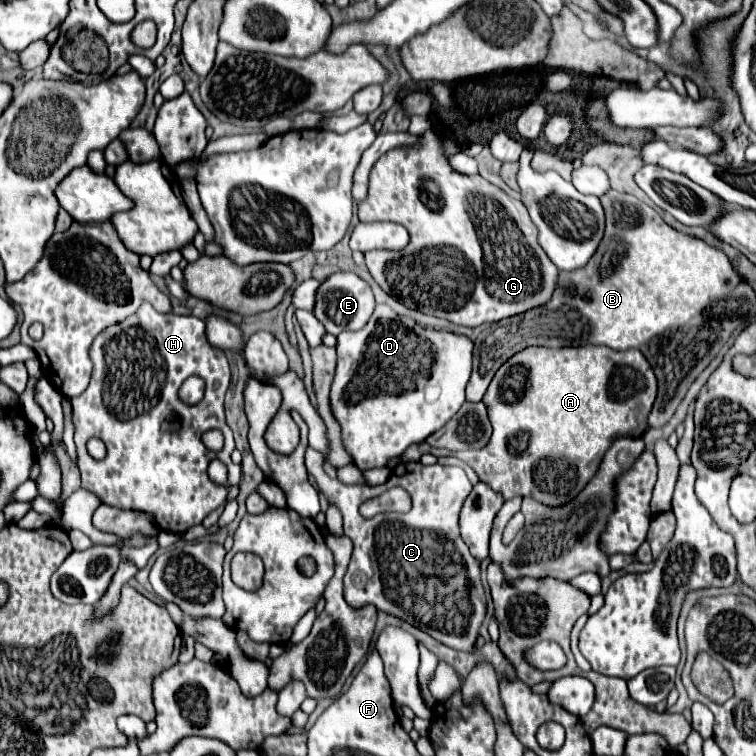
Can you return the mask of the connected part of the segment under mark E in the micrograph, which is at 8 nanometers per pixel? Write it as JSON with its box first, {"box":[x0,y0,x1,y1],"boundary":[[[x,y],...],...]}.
{"box":[315,271,375,335],"boundary":[[[337,271],[333,275],[329,275],[317,289],[315,293],[315,317],[323,323],[325,331],[339,335],[341,331],[357,331],[365,325],[365,321],[369,321],[371,313],[375,309],[375,299],[371,293],[371,287],[357,277],[355,273],[345,273],[345,271]]]}

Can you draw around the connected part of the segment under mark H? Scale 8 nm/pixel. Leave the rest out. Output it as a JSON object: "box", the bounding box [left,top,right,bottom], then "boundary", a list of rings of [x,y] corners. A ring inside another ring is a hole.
{"box":[71,303,241,535],"boundary":[[[149,303],[141,305],[141,309],[127,317],[125,321],[105,329],[103,333],[97,335],[97,339],[93,341],[91,345],[91,361],[93,361],[93,375],[91,375],[91,383],[89,387],[79,395],[79,397],[73,397],[71,399],[71,405],[73,405],[73,423],[77,427],[77,465],[79,465],[79,471],[81,471],[81,487],[91,491],[93,495],[97,495],[101,499],[101,503],[105,505],[111,505],[111,507],[119,507],[119,509],[139,509],[139,511],[149,511],[157,517],[157,525],[159,529],[163,531],[171,531],[171,533],[179,533],[183,535],[187,529],[191,529],[193,525],[199,525],[211,511],[215,511],[217,507],[221,507],[225,501],[227,501],[227,493],[229,489],[227,487],[221,487],[221,485],[215,485],[209,475],[207,475],[207,465],[213,461],[213,459],[221,459],[227,469],[229,469],[229,485],[237,485],[239,483],[239,477],[241,477],[241,467],[235,465],[231,461],[231,451],[235,449],[235,441],[231,429],[225,425],[225,413],[223,413],[223,399],[225,399],[225,391],[229,387],[229,363],[227,363],[227,357],[221,349],[213,347],[207,337],[205,337],[205,323],[197,317],[185,317],[185,315],[175,315],[175,313],[157,313]],[[189,375],[199,375],[205,379],[207,387],[205,387],[205,397],[197,403],[197,405],[185,405],[177,391],[181,387],[181,383],[189,377]],[[209,429],[219,429],[223,433],[223,449],[221,451],[211,451],[205,447],[203,443],[203,433],[209,431]],[[91,437],[99,437],[105,447],[107,447],[107,457],[103,461],[95,461],[89,453],[87,453],[87,447],[85,443],[91,439]]]}

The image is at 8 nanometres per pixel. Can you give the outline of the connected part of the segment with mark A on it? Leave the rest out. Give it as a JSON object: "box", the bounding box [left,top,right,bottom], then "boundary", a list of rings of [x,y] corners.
{"box":[429,345,657,505],"boundary":[[[581,345],[581,347],[563,347],[563,349],[549,349],[549,347],[529,347],[529,349],[523,349],[521,353],[515,353],[509,361],[505,361],[501,365],[501,369],[495,373],[485,397],[483,397],[483,403],[489,411],[489,421],[493,425],[493,435],[489,439],[489,443],[479,449],[479,451],[455,451],[455,453],[449,453],[447,449],[429,449],[429,453],[433,455],[455,455],[459,459],[463,459],[475,473],[477,477],[487,483],[495,493],[503,495],[503,497],[515,497],[515,495],[521,495],[521,497],[535,497],[537,501],[541,503],[547,503],[547,505],[563,505],[565,501],[571,501],[583,487],[585,483],[589,483],[589,479],[593,477],[593,473],[597,471],[597,465],[601,463],[601,457],[605,455],[605,449],[609,449],[609,445],[613,443],[615,437],[643,437],[643,433],[647,431],[647,417],[651,413],[651,407],[653,407],[653,401],[657,397],[657,377],[649,365],[649,361],[643,357],[641,351],[637,349],[629,349],[629,351],[613,351],[609,347],[595,347],[595,345]]]}

